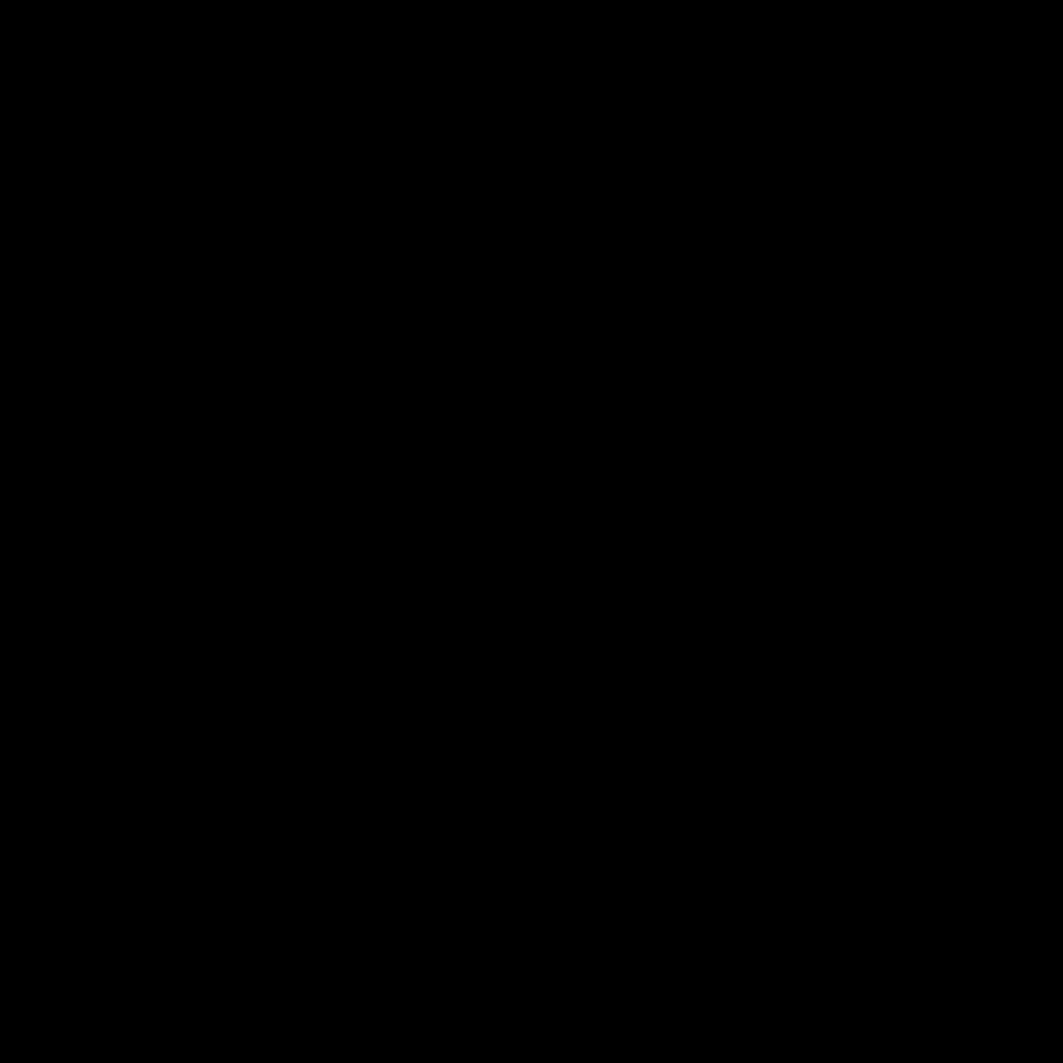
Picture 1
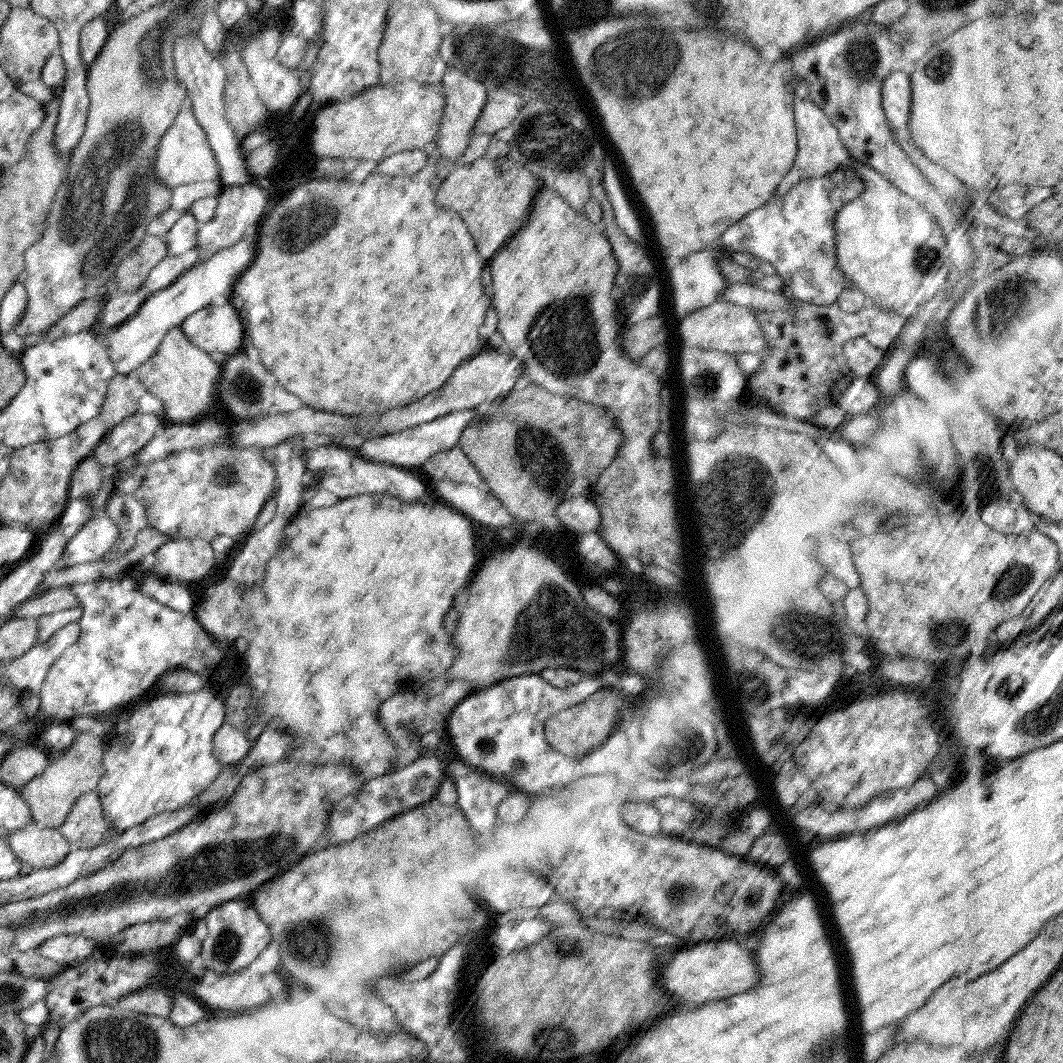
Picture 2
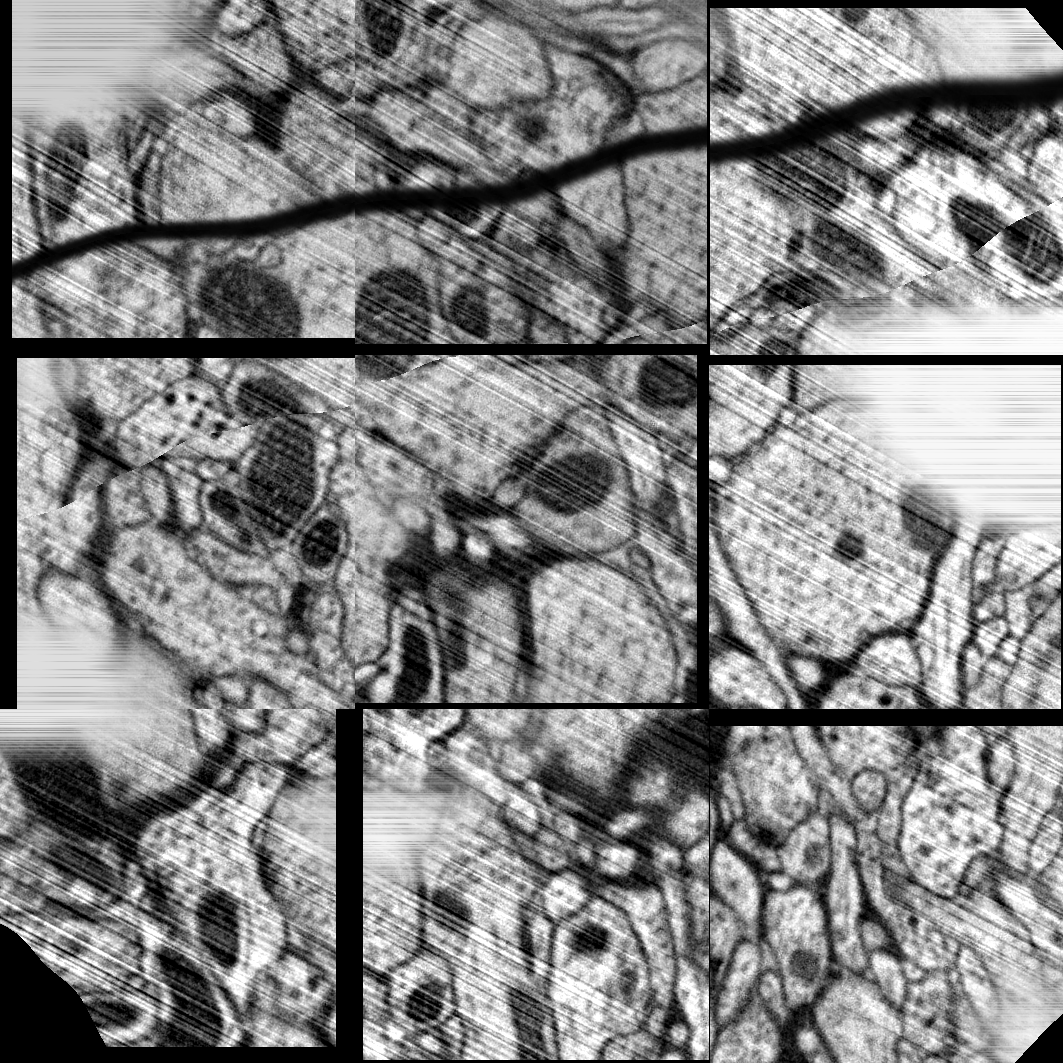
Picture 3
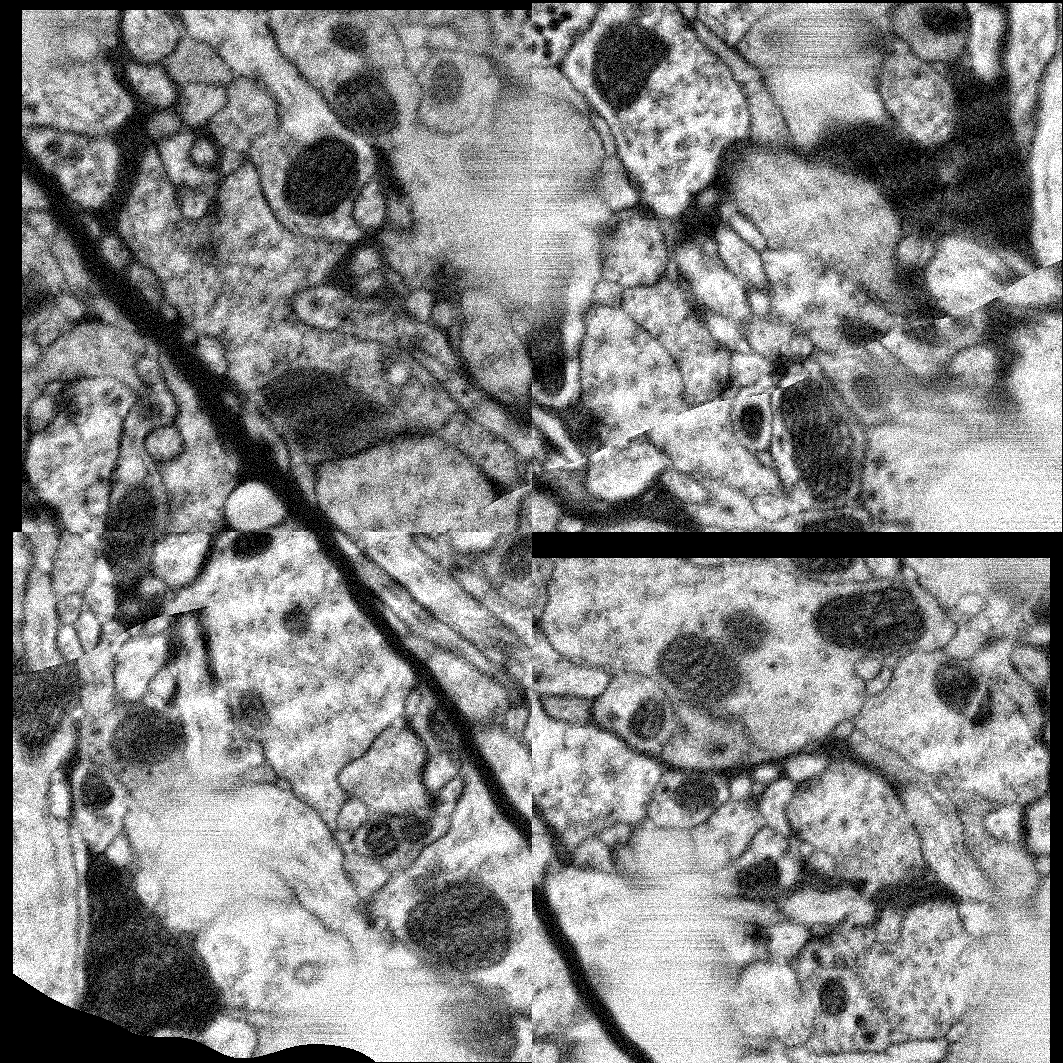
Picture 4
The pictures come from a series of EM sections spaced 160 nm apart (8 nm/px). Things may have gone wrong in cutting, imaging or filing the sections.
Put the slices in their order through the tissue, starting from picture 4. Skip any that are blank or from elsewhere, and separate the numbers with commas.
4, 3, 2

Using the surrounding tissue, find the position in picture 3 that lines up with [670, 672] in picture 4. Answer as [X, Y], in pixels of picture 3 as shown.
[424, 338]

